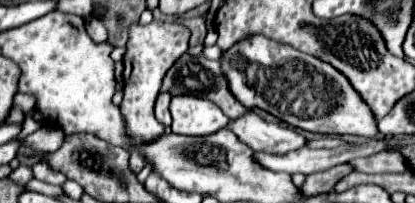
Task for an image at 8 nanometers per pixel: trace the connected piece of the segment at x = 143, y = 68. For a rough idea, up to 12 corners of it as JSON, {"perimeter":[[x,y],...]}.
{"perimeter":[[134,22],[124,54],[130,142],[164,134],[154,100],[188,50],[188,28]]}

